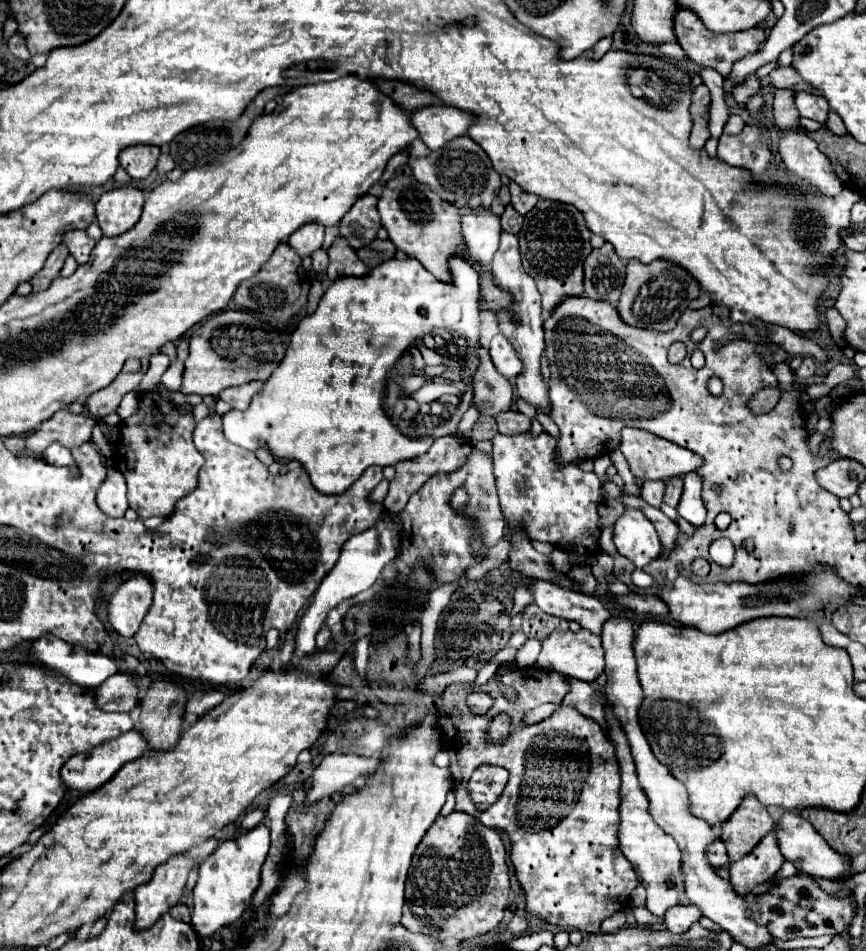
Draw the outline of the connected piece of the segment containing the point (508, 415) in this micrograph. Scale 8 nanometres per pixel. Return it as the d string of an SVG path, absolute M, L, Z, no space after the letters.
M502 411L494 419L502 435L518 435L518 433L530 431L530 423L532 423L532 419L522 415L520 411Z

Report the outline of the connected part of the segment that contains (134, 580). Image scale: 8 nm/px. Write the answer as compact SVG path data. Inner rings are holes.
M142 573L132 575L112 593L108 605L108 617L112 627L120 635L132 637L152 605L152 595L154 595L152 581Z

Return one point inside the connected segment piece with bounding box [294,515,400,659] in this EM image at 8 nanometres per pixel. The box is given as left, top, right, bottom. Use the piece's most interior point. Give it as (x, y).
(363, 557)

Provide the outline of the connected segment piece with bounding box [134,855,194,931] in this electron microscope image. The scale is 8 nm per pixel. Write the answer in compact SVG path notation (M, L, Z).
M184 855L172 857L170 861L166 861L162 867L154 871L154 877L146 885L140 885L134 891L136 930L152 927L168 911L168 907L180 901L188 879L188 871L192 867L194 867L194 861L188 861Z

